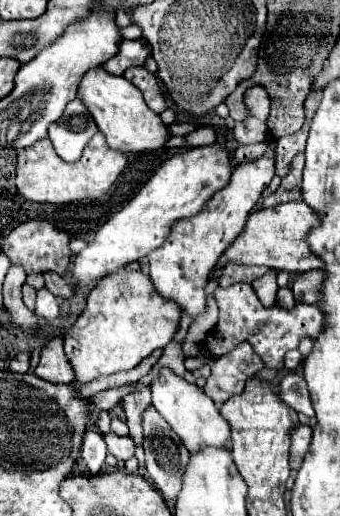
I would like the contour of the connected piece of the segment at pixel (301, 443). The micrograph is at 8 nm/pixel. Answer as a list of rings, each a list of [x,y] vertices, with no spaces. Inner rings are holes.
[[[299,426],[297,430],[293,430],[291,434],[291,468],[293,470],[299,470],[301,464],[303,464],[303,456],[307,454],[309,450],[309,444],[311,444],[311,436],[313,436],[313,430],[309,426]]]

